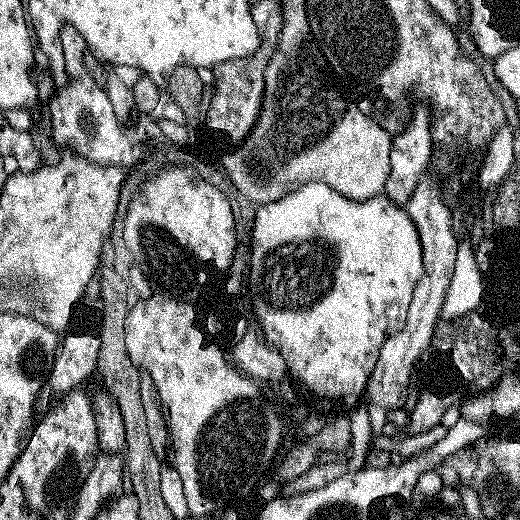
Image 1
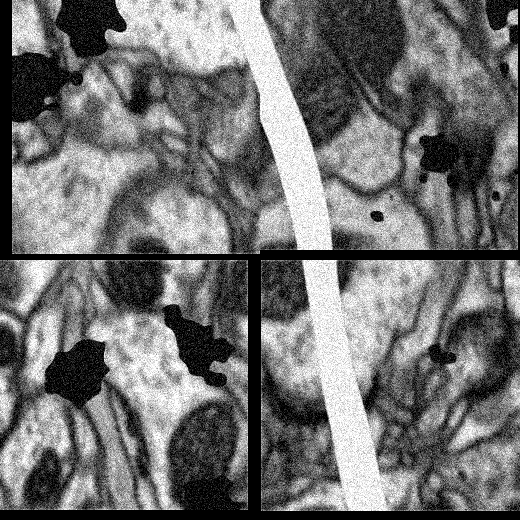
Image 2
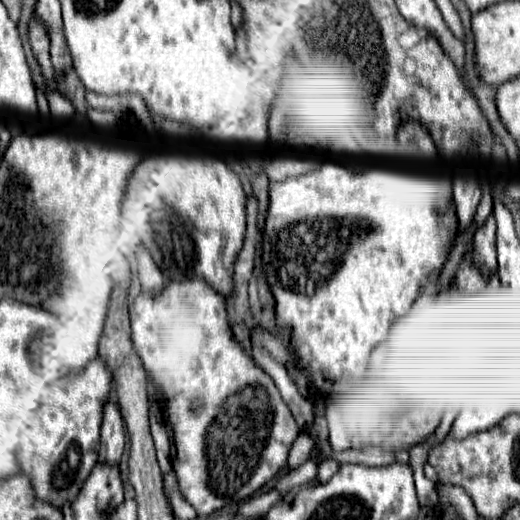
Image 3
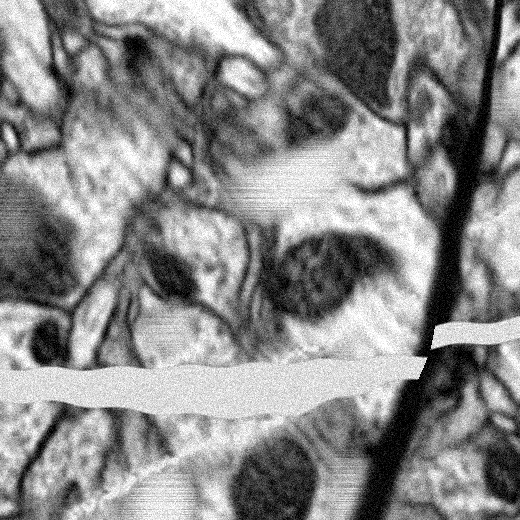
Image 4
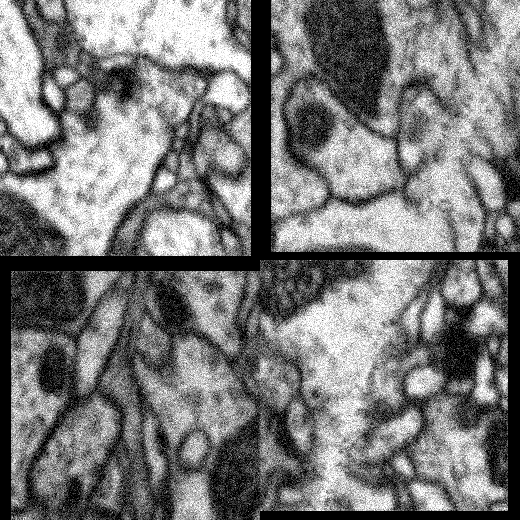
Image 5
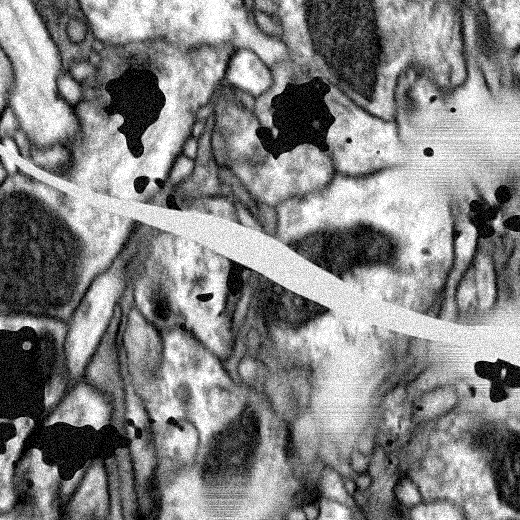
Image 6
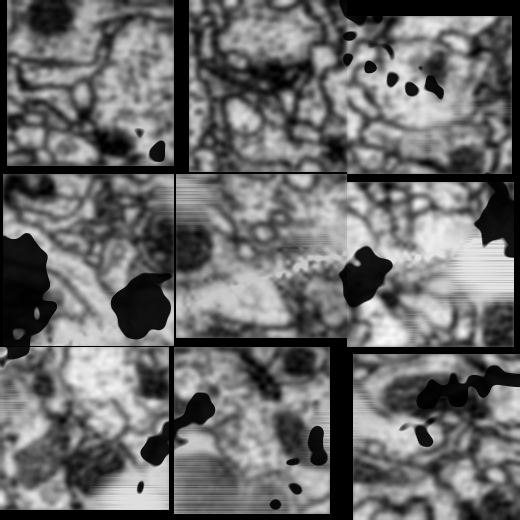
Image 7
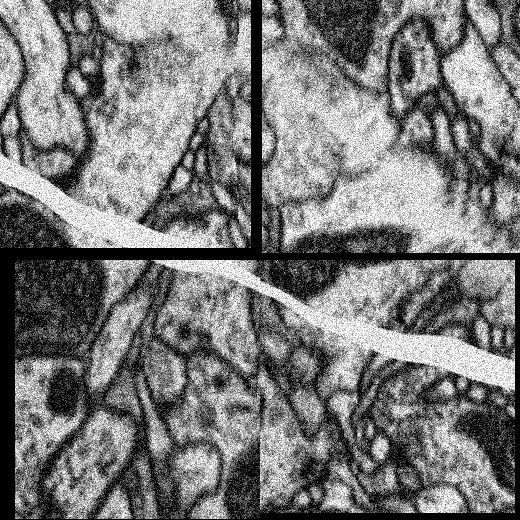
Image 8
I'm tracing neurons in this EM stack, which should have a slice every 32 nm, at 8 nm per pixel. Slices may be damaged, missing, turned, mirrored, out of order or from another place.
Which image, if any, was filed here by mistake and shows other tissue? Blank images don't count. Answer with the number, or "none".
7

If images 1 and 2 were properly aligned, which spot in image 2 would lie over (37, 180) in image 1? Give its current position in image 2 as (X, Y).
(37, 167)

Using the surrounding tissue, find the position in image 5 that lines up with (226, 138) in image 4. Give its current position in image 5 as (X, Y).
(209, 147)

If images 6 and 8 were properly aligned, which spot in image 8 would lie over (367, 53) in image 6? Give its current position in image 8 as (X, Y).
(364, 15)

